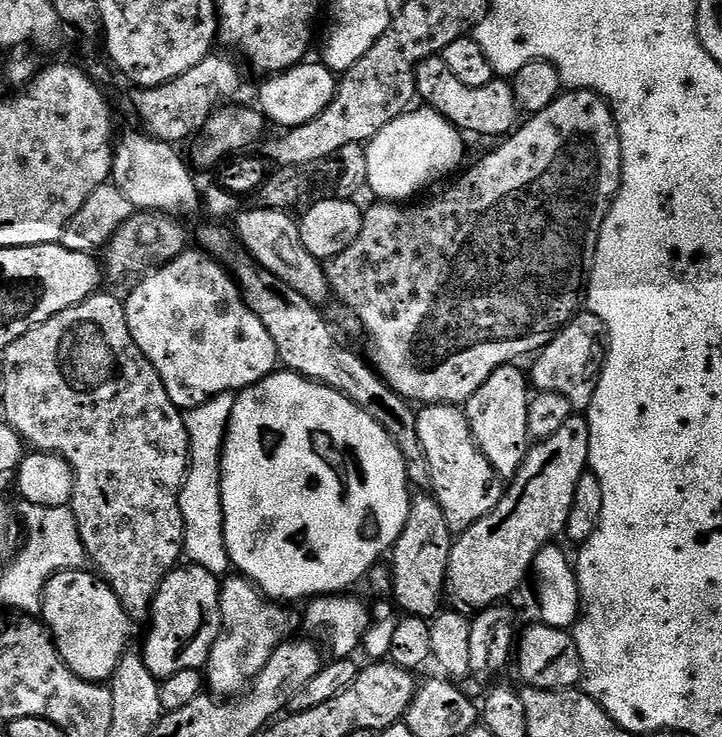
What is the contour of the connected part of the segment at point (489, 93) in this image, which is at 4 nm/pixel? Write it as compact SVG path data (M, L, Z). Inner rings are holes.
M431 56L429 60L423 60L416 68L416 95L421 101L424 99L428 103L425 105L431 111L445 116L455 128L459 128L464 134L473 132L476 136L500 136L496 138L504 138L518 124L514 90L507 79L494 78L486 86L462 86L462 82L458 82L458 78L454 78L454 74L450 74L450 70L446 70L446 62L440 56Z

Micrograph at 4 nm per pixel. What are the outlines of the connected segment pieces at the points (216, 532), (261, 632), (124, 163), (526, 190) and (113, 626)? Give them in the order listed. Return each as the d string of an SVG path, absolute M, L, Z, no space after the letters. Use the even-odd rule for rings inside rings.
M223 392L210 398L202 406L187 409L184 421L190 442L188 473L180 491L180 509L184 523L184 556L188 564L197 564L210 570L217 578L233 571L232 559L224 541L224 511L222 510L222 482L220 481L220 455L224 452L224 436L236 405L236 396Z
M232 574L220 585L222 622L220 633L208 655L206 684L217 697L236 698L251 685L262 666L270 662L270 654L285 643L288 632L287 607L273 602L250 580ZM216 691L216 692L215 692Z
M143 131L128 132L124 137L117 139L112 154L111 183L126 196L132 203L133 209L153 214L181 214L180 212L192 212L198 208L202 192L196 189L196 180L188 173L184 160L180 157L181 149L174 144L167 144L165 140L154 140Z
M568 90L557 96L553 104L546 106L546 110L542 110L537 116L528 116L525 121L525 124L523 121L507 139L497 143L500 145L493 152L486 153L473 168L465 167L451 181L453 184L445 192L438 193L433 200L421 199L419 202L405 204L373 203L373 208L364 212L362 230L358 238L354 238L354 242L349 248L342 250L342 254L327 261L326 273L331 295L337 296L356 315L357 322L364 327L364 332L368 335L367 359L377 375L403 400L415 402L420 406L463 406L476 393L478 386L482 386L482 382L486 382L486 378L494 374L494 370L511 365L519 356L531 357L539 353L540 349L545 348L556 337L556 333L565 328L573 316L581 311L582 301L586 296L588 273L592 267L592 260L596 257L600 227L620 189L622 150L616 120L612 117L612 111L608 109L608 103L598 93Z
M91 571L60 572L54 578L50 578L44 591L42 620L52 633L52 641L56 644L58 654L64 659L66 666L84 680L111 681L118 662L124 657L125 652L129 651L128 639L132 636L134 622L126 614L126 610L122 610L122 602L114 594L114 590Z

